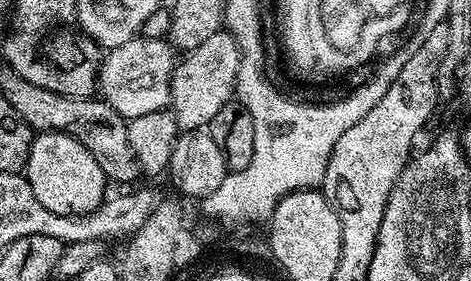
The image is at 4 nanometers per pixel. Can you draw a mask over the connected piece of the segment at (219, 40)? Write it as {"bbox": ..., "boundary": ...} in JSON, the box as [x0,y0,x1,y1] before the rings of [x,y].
{"bbox":[170,29,239,132],"boundary":[[[224,29],[213,33],[197,49],[186,52],[176,62],[175,72],[171,75],[170,110],[180,132],[198,131],[206,128],[217,117],[217,112],[226,103],[232,102],[235,95],[235,82],[239,68],[237,41],[231,32]]]}

